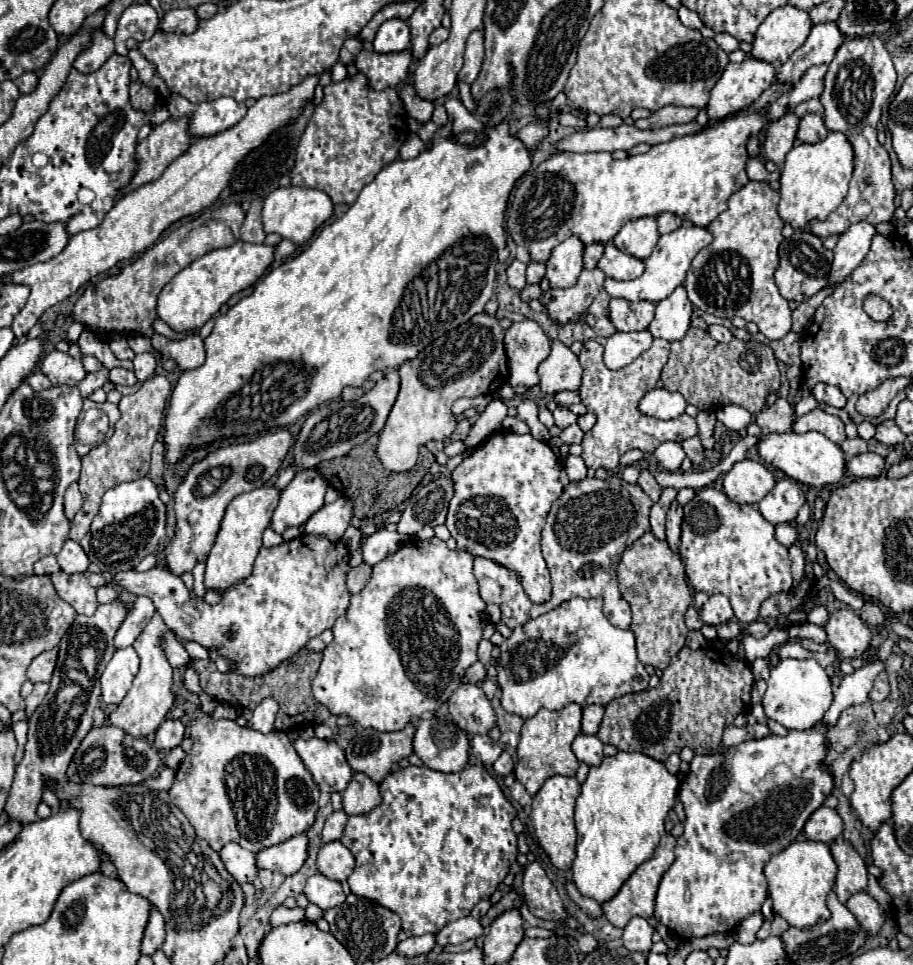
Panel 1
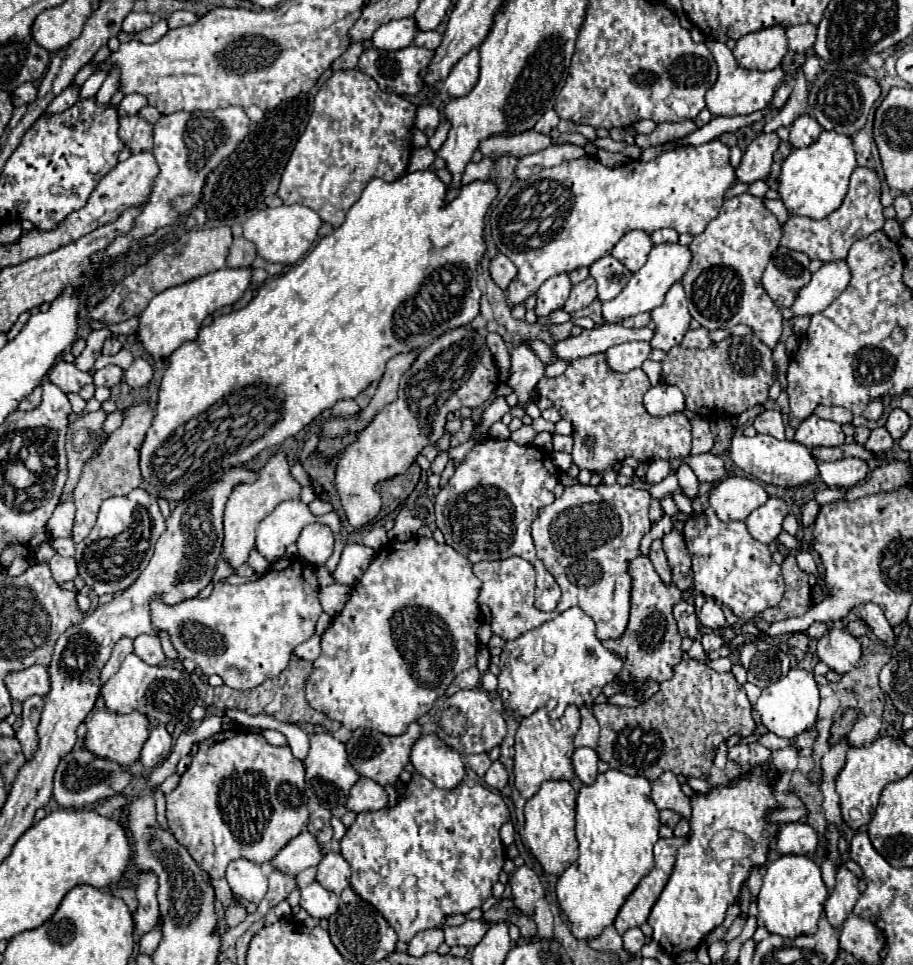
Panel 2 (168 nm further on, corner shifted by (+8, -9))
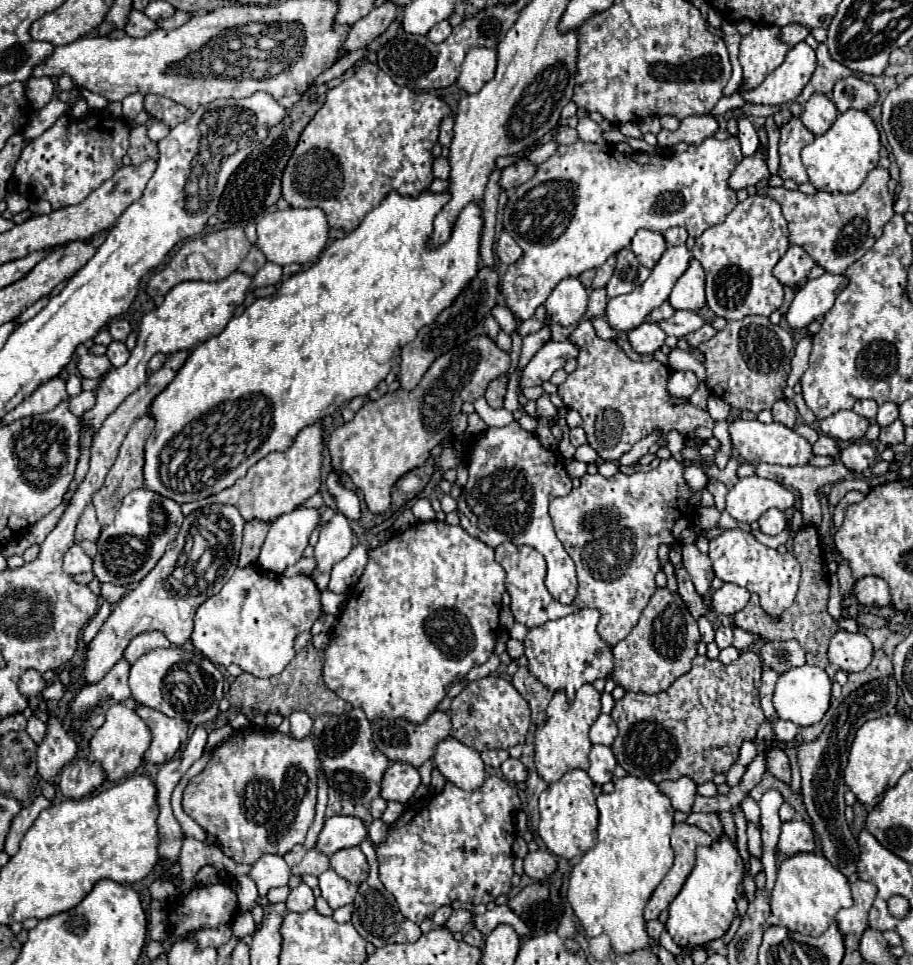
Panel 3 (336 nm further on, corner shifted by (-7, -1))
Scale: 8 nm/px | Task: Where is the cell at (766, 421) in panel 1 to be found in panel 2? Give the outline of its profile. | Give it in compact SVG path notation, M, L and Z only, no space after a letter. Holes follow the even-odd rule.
M766 410L760 416L756 416L754 428L760 434L770 434L778 440L784 440L784 422L782 422L780 410Z

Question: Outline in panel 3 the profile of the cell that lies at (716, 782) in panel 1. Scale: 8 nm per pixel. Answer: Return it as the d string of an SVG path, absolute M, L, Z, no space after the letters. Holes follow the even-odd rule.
M723 834L719 840L715 840L709 848L699 846L697 848L697 862L689 878L685 880L681 892L669 906L669 920L665 924L667 932L671 934L673 942L681 948L695 948L703 946L715 938L721 938L733 918L737 916L737 886L743 882L743 862L741 856L731 842L727 834Z

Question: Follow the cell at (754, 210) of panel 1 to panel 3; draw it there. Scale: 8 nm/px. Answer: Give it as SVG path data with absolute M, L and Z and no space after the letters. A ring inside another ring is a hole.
M753 194L739 202L723 224L705 230L695 246L693 258L701 262L707 282L707 306L725 320L745 316L769 316L783 304L783 286L773 276L773 268L789 248L789 228L779 202Z

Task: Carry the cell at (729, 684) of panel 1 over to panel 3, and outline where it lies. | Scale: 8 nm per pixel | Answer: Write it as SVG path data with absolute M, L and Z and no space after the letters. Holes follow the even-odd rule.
M741 652L733 664L723 664L707 656L695 656L693 666L687 674L679 676L669 690L659 694L635 694L627 692L615 702L611 718L615 720L619 734L615 738L615 758L627 774L643 776L655 784L663 780L677 780L681 776L693 778L697 784L713 780L715 774L727 772L737 760L739 746L743 740L753 740L765 714L759 706L761 686L761 660L755 652Z

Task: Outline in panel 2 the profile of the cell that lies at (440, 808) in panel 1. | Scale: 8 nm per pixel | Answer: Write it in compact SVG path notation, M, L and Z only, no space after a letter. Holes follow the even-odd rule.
M414 774L394 808L358 814L342 838L342 856L352 868L350 884L388 920L402 942L410 942L422 930L442 928L444 916L468 914L492 896L492 886L498 882L506 858L498 832L508 820L510 812L502 796L482 784L470 786L462 782L456 790L442 790L424 776Z

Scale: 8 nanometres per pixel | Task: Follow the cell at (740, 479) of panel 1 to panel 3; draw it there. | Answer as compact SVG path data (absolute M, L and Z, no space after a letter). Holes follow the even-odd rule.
M747 476L741 478L727 494L727 512L739 522L755 522L769 508L787 510L793 506L795 496L791 490L781 486L779 482Z

